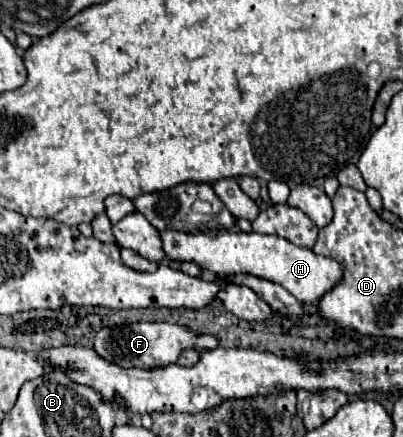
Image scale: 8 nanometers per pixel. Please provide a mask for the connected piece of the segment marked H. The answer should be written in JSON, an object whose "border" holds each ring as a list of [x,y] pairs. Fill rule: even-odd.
{"border":[[[160,231],[164,257],[168,261],[192,261],[202,269],[214,275],[238,275],[248,273],[288,289],[300,303],[316,307],[326,295],[342,281],[342,265],[330,257],[316,255],[312,249],[290,243],[278,235],[260,235],[260,233],[180,233],[180,231]]]}

